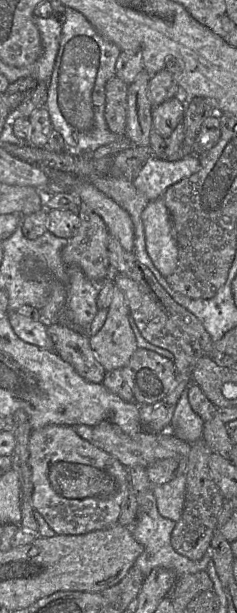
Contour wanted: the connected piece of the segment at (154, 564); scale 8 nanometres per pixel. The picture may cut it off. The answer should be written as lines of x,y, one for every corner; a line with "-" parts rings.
149,489
143,496
143,505
137,510
135,524
131,531
137,542
143,545
144,550
135,561
135,566
146,577
155,568
165,568
174,571
176,575
193,574
199,571
206,571
209,562
213,562
210,553
205,554
202,559
192,561
187,557
178,554
171,545
171,533
176,526
175,521
162,517
157,508
156,498
153,489

